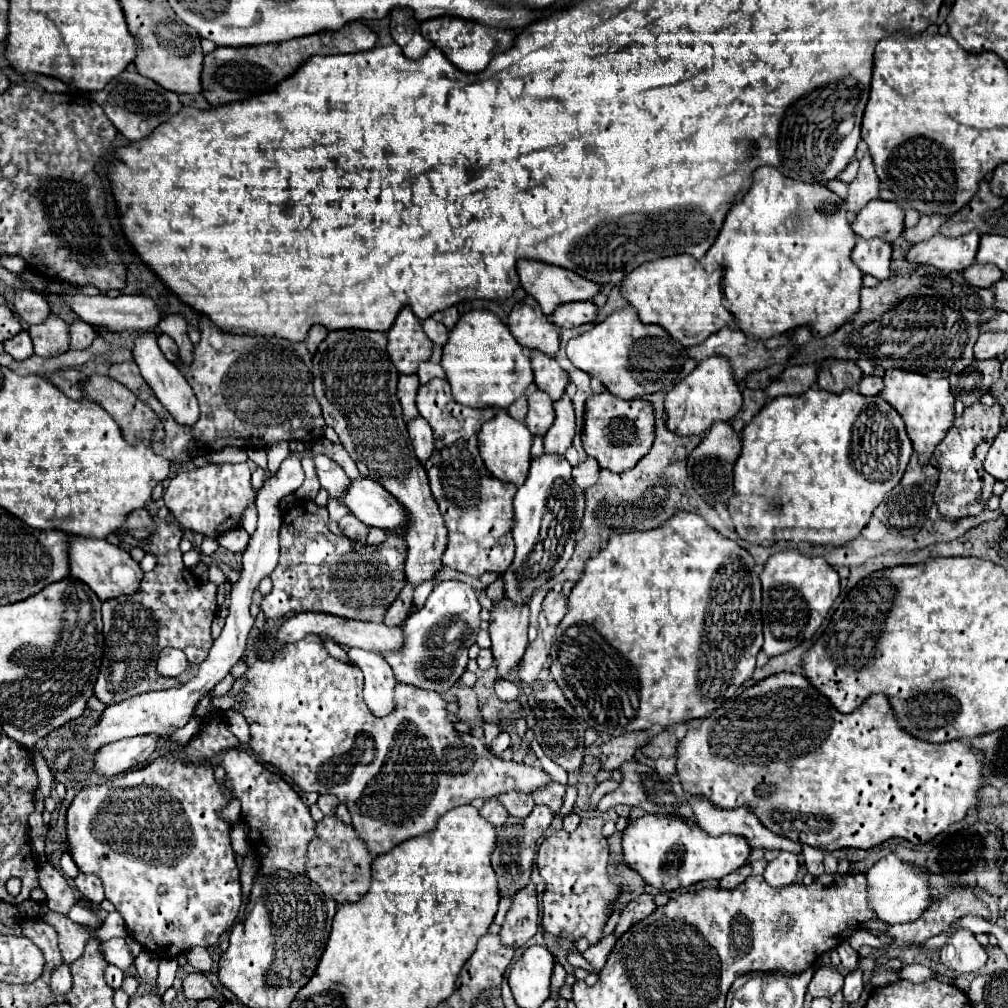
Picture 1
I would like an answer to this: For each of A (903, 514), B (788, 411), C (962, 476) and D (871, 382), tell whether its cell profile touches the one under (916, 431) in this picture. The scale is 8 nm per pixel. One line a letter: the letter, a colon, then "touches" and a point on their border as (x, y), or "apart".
A: touches (918, 459)
B: touches (901, 418)
C: touches (943, 437)
D: touches (883, 386)

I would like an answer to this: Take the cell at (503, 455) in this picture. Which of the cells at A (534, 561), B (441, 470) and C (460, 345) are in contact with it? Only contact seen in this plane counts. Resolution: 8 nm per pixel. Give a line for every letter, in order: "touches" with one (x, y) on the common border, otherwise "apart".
A: touches (527, 473)
B: touches (489, 470)
C: touches (501, 408)

